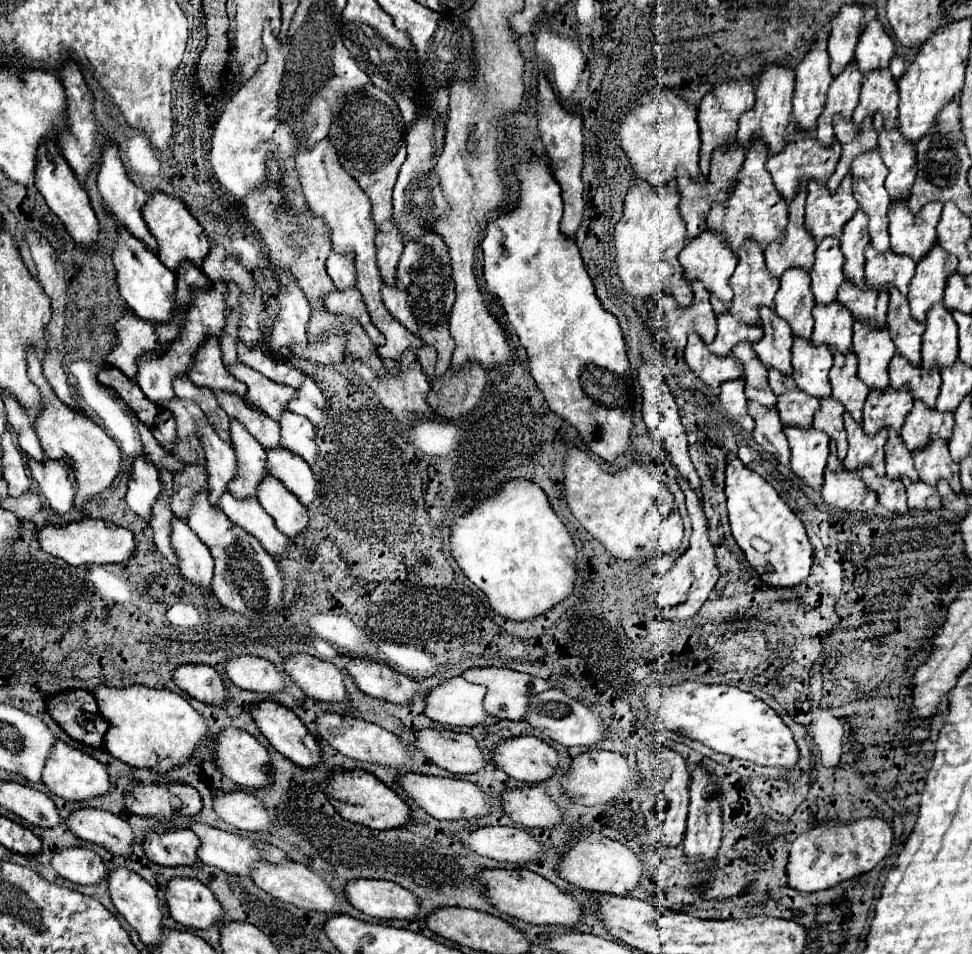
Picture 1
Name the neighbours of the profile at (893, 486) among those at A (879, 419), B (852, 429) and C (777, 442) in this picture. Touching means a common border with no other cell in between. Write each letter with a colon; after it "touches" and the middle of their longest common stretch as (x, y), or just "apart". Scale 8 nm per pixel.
A: apart
B: touches (872, 469)
C: apart

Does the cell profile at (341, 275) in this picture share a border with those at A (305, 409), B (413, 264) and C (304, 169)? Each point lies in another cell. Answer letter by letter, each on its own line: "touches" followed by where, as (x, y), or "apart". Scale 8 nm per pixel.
A: apart
B: apart
C: touches (352, 261)

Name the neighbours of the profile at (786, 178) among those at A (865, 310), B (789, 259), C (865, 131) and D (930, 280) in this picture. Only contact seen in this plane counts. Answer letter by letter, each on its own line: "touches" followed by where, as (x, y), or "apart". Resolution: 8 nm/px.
A: apart
B: touches (795, 191)
C: touches (838, 160)
D: apart

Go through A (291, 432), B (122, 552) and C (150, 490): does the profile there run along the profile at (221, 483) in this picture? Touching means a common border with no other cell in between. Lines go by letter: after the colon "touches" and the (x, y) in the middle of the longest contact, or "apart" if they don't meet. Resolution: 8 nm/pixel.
A: apart
B: apart
C: apart

